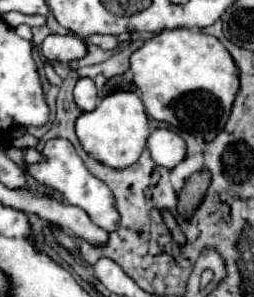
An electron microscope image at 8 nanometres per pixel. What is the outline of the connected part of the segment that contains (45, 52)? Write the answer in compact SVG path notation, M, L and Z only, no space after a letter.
M52 34L52 36L44 38L44 42L40 46L40 54L50 62L68 64L72 60L82 58L86 54L86 46L74 34L66 34L66 36Z

